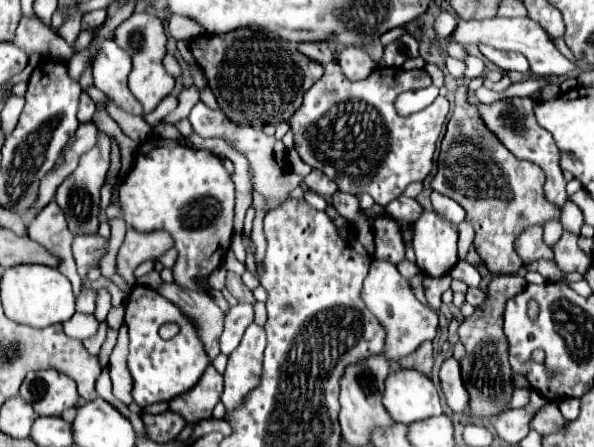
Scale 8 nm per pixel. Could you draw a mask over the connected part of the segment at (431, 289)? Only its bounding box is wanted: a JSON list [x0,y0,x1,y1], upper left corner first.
[423,276,451,310]

